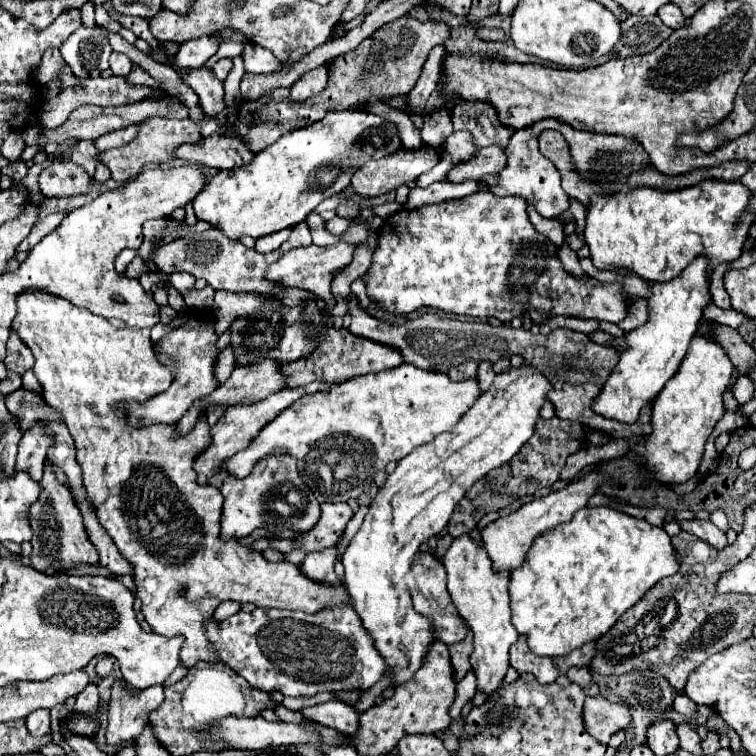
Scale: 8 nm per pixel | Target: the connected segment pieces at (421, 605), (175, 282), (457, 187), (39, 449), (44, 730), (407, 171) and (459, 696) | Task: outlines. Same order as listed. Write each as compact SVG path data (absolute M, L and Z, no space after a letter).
M416 553L414 561L412 561L412 567L410 567L410 573L406 575L406 585L410 589L414 609L422 615L432 617L442 643L452 645L452 643L462 641L468 635L470 627L466 625L464 619L458 617L458 613L456 613L456 609L450 601L450 595L446 593L446 571L444 571L444 565L436 557L432 557L430 553Z
M172 273L172 275L168 275L168 283L172 285L172 287L176 287L176 289L194 289L194 277L190 277L188 273Z
M438 181L432 183L430 187L414 187L410 189L412 195L408 195L408 205L406 209L418 209L422 205L432 205L432 203L442 203L446 199L458 199L472 195L480 191L480 185L476 181L462 181L462 183L448 183L448 181Z
M34 425L30 431L24 433L18 447L16 457L16 471L28 473L34 481L42 479L42 467L46 461L46 451L52 445L52 437L44 435L40 425Z
M48 709L32 711L32 713L26 717L26 727L28 727L28 731L30 731L34 737L44 737L44 735L52 733L52 727L50 727L50 711L48 711Z
M420 145L418 149L414 151L406 151L406 149L400 149L384 159L378 159L378 161L368 161L364 163L362 167L356 169L356 173L352 175L352 189L358 193L358 195L364 195L364 197L376 197L376 195L382 195L382 193L388 193L390 189L398 189L400 185L404 183L412 183L416 181L418 175L422 175L424 171L432 169L440 157L444 153L444 145L432 149L428 145Z
M472 669L465 677L457 683L456 698L449 710L449 715L452 719L460 716L464 705L473 698L476 693L476 676Z

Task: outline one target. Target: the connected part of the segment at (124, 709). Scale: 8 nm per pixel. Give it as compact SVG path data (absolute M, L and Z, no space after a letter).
M124 679L114 683L108 711L106 743L120 745L122 741L132 741L138 733L144 731L150 711L154 711L162 701L162 687L148 687L136 695L130 695L124 691Z

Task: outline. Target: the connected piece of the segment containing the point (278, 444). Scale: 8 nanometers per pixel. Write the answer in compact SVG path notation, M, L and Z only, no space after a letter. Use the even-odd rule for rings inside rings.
M408 363L376 375L360 375L328 391L302 395L300 401L268 421L246 449L224 461L220 471L244 479L260 459L290 455L298 463L300 477L320 503L356 499L370 489L374 475L384 471L388 461L400 461L412 449L456 425L478 395L476 379L456 383L444 373L424 371Z

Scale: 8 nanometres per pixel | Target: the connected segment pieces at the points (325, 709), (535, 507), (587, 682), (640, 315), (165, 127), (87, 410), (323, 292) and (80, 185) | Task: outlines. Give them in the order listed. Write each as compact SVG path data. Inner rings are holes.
M332 700L328 703L320 703L320 705L312 705L312 707L304 707L300 709L300 713L304 715L306 721L314 721L322 727L330 727L336 729L344 735L352 735L358 729L358 713L354 711L352 705L342 703L342 701Z
M588 473L584 479L580 481L574 481L570 485L566 485L564 489L560 491L554 491L554 493L548 493L546 497L538 497L526 505L522 505L518 511L506 515L506 517L500 517L496 521L490 521L484 531L482 531L482 541L488 549L488 555L492 557L492 563L494 563L494 569L496 571L502 571L502 569L516 569L522 565L532 541L544 533L544 529L550 529L550 527L556 527L560 523L568 523L572 519L572 515L586 507L588 505L588 499L598 491L600 483L606 481L602 475L598 473Z
M572 667L572 669L566 673L566 677L568 677L572 683L578 683L578 685L584 689L586 695L592 695L592 697L598 695L598 685L592 681L592 675L590 675L590 671L588 671L586 667Z
M628 297L628 315L624 317L624 321L618 323L618 327L624 333L630 333L634 329L638 329L640 325L644 325L648 321L648 301L642 297Z
M150 117L150 119L144 119L140 123L140 129L138 129L138 135L136 139L132 139L130 143L122 145L122 147L116 147L116 149L108 149L108 151L102 151L96 155L96 159L100 163L104 163L110 173L112 173L112 179L118 181L118 183L126 183L130 179L134 179L140 169L146 165L146 163L164 163L170 159L172 151L182 145L182 143L198 143L202 139L200 135L200 127L192 121L192 119L162 119L162 117Z
M26 289L18 297L18 313L12 321L12 331L28 345L36 365L34 375L42 383L44 401L62 413L68 425L74 445L76 461L82 467L82 483L88 501L96 509L100 525L112 537L120 555L134 569L134 595L142 601L142 615L154 633L166 637L184 637L180 661L186 669L198 661L216 663L220 657L214 645L206 637L204 621L208 621L214 609L222 601L254 603L256 607L298 609L304 613L316 613L322 607L332 607L350 601L344 587L330 587L308 579L292 563L270 563L260 553L238 545L236 539L220 539L220 509L222 495L212 485L198 485L192 463L200 449L210 445L210 425L200 419L198 425L184 437L172 439L174 425L150 425L132 429L126 413L116 409L120 401L146 401L156 393L170 387L170 371L158 363L150 341L150 329L116 329L106 319L88 313L84 307L76 307L70 301L44 293L40 289Z
M338 243L334 247L316 247L316 245L308 245L308 247L300 247L300 249L290 249L288 253L282 253L282 257L272 263L268 267L268 273L264 273L268 277L268 281L284 285L284 287L298 287L298 289L306 289L310 293L316 293L320 299L326 299L326 303L334 303L330 297L330 283L334 277L334 271L340 267L346 267L352 261L352 253L354 253L356 245L350 243Z
M54 159L38 175L38 185L46 197L70 197L86 193L92 185L92 179L70 159Z

